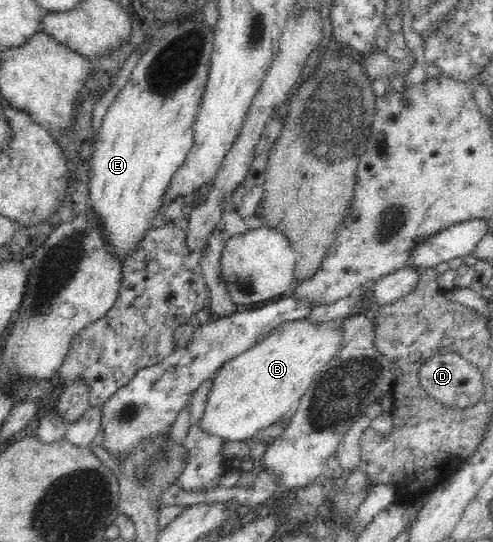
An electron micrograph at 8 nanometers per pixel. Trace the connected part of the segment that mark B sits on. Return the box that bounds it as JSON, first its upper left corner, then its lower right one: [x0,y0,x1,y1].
[199,319,343,441]

